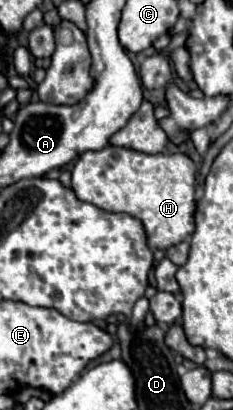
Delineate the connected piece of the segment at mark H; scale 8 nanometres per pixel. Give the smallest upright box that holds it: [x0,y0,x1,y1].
[72,145,196,249]

